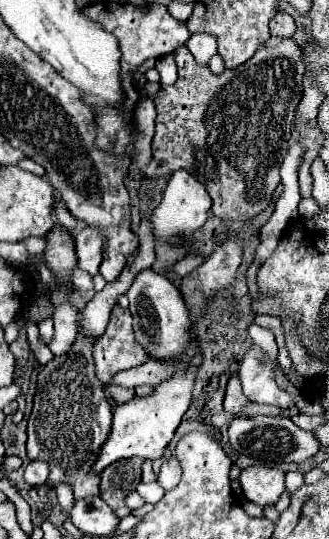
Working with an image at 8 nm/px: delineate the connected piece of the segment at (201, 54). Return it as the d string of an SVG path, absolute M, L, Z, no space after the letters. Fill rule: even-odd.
M193 34L185 46L195 56L199 66L207 66L209 60L217 54L217 42L211 34Z

